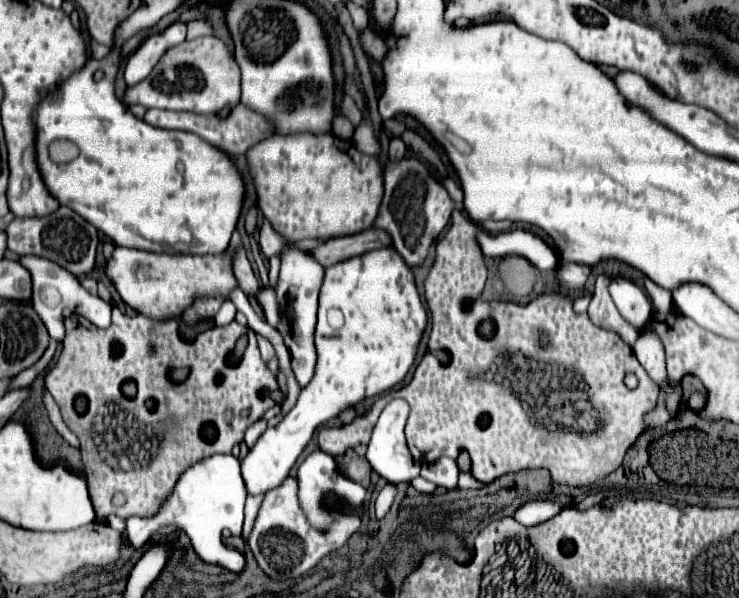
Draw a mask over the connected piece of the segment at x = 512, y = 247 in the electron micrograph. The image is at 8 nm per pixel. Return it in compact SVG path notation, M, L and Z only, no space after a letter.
M480 228L478 244L482 248L482 254L488 258L522 256L538 270L550 272L550 246L542 238L536 238L532 232L514 230L504 234L488 234Z

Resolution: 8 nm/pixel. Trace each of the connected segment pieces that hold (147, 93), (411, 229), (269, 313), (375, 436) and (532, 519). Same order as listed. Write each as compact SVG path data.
M216 36L184 40L160 58L156 68L136 88L126 88L124 104L142 104L144 108L190 110L196 114L226 114L240 104L240 68L228 46Z
M404 156L402 160L386 160L384 188L384 200L380 204L374 228L384 228L390 232L394 248L400 252L408 266L422 266L430 246L448 224L454 202L446 188L432 176L428 164L414 156Z
M262 288L256 292L256 298L260 302L260 306L264 308L264 314L266 314L266 322L270 326L276 326L278 322L278 314L276 314L276 298L274 298L274 290L272 288Z
M392 400L380 414L380 420L372 432L372 438L368 442L368 450L366 450L366 460L370 462L370 466L388 482L392 484L400 484L400 482L410 482L416 476L420 475L421 462L416 461L410 456L408 446L406 446L406 438L404 438L404 426L406 426L406 418L408 418L408 404L404 400Z
M534 500L534 502L526 502L518 512L516 512L516 520L524 526L534 526L540 522L550 520L552 516L556 516L558 512L562 512L562 506L556 502L548 502L548 500Z

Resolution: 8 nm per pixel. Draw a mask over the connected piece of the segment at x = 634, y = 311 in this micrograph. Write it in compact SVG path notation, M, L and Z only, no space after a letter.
M614 278L610 284L610 296L624 320L632 322L636 328L642 328L646 324L648 296L640 286L632 284L626 278Z

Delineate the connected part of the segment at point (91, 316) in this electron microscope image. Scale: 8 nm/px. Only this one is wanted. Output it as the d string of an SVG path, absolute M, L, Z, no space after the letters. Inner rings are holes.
M22 256L20 258L20 264L24 264L24 268L28 268L30 274L32 274L32 282L34 282L32 306L36 308L38 316L42 318L42 322L46 324L50 336L56 342L62 342L64 340L64 314L62 314L64 308L74 308L76 314L88 318L98 328L108 328L110 326L112 304L106 304L98 296L92 296L90 292L86 292L80 286L80 282L76 280L76 276L72 276L68 270L64 270L56 262L52 262L48 258L40 258L40 256ZM42 294L44 294L44 300L42 300Z

